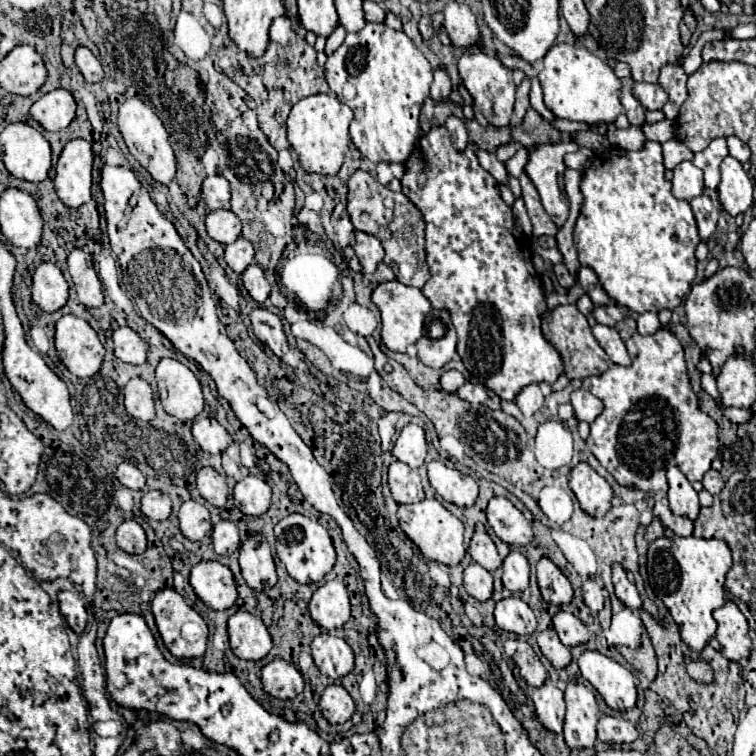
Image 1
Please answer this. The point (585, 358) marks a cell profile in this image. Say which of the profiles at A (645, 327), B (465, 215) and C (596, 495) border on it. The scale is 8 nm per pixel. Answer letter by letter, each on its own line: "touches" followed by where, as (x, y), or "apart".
A: apart
B: touches (551, 342)
C: apart

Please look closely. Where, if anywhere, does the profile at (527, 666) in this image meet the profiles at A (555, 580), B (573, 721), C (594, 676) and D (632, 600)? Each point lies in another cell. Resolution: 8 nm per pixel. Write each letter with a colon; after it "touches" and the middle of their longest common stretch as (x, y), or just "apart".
A: apart
B: apart
C: apart
D: apart

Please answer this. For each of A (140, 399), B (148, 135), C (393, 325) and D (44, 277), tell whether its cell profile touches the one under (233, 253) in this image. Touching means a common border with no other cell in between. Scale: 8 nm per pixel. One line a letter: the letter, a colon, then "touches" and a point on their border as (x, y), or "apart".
A: apart
B: apart
C: apart
D: apart

